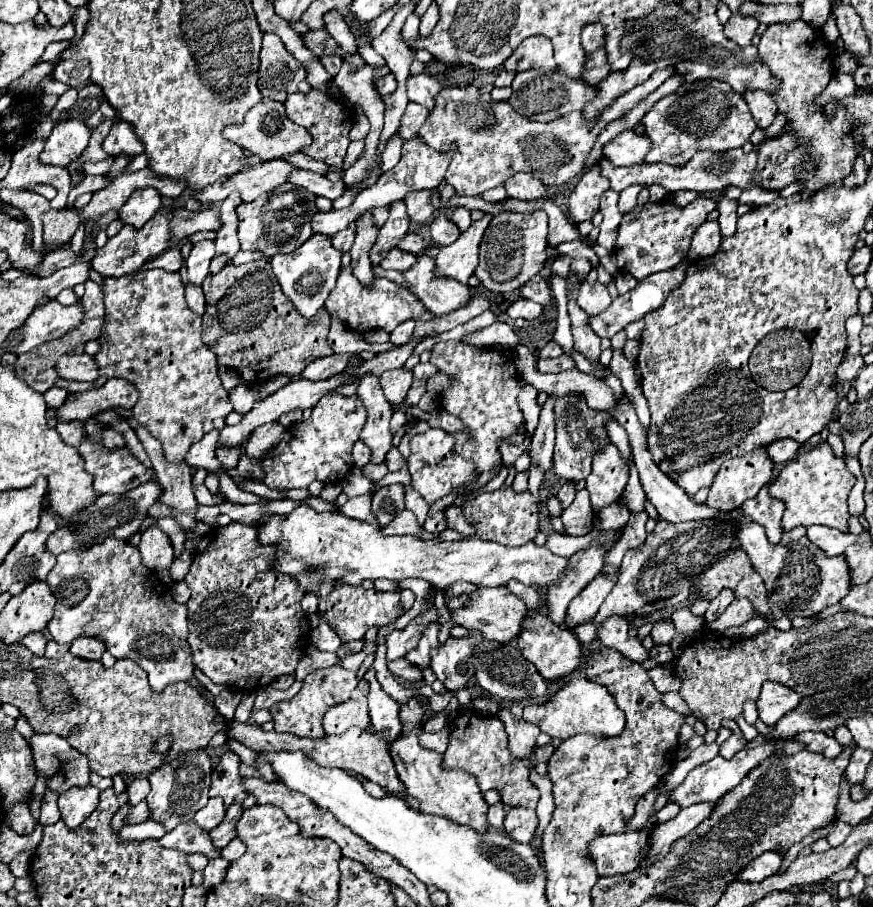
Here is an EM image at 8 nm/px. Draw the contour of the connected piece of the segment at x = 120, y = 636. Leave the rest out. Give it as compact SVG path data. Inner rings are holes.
M105 538L87 550L71 550L57 556L57 564L47 576L47 584L57 598L55 614L47 624L53 640L61 644L71 644L79 636L91 636L105 642L107 650L115 658L131 658L149 676L149 686L155 692L163 692L175 682L189 682L193 678L193 656L187 644L187 606L177 604L171 596L169 586L151 574L139 558L139 550L127 540Z

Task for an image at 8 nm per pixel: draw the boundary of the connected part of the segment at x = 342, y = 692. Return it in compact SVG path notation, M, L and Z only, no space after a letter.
M341 666L315 670L313 674L309 674L303 680L303 688L291 700L277 702L277 704L273 704L269 708L269 712L273 716L273 722L275 722L275 730L277 732L291 732L291 734L301 736L301 738L325 738L323 714L331 706L349 700L349 696L355 690L355 686L357 686L355 672L349 672L349 670L341 668Z

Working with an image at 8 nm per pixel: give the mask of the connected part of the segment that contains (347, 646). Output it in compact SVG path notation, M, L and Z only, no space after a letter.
M361 638L361 640L355 640L348 643L343 644L339 650L337 651L337 655L339 658L344 658L349 653L353 652L359 652L364 647L364 640Z

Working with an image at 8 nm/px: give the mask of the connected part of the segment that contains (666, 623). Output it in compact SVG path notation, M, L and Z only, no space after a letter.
M657 620L651 630L651 638L655 644L671 644L675 638L675 626L671 620Z

